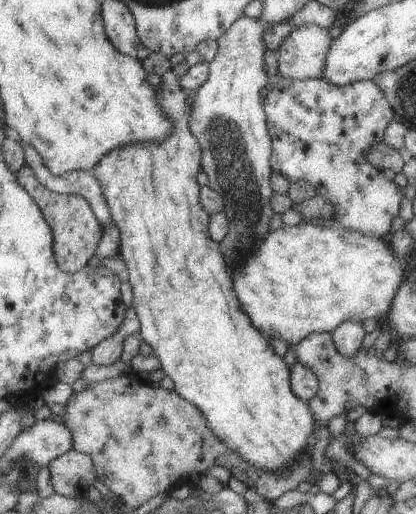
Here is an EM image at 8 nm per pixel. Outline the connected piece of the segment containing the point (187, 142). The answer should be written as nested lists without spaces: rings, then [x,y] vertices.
[[[168,69],[162,76],[160,86],[155,89],[158,93],[158,105],[164,111],[164,117],[168,117],[168,121],[172,121],[172,133],[160,141],[160,143],[148,143],[148,145],[128,145],[122,151],[114,149],[112,153],[108,153],[106,157],[100,159],[100,163],[96,163],[91,168],[91,173],[96,177],[96,181],[100,183],[100,189],[104,193],[104,199],[108,203],[110,213],[115,225],[120,233],[120,258],[125,260],[129,271],[128,281],[133,291],[133,307],[137,313],[140,322],[141,339],[151,345],[153,353],[160,359],[161,368],[166,375],[174,382],[175,392],[183,397],[188,403],[194,404],[204,415],[208,429],[220,439],[221,443],[228,445],[228,449],[232,449],[250,465],[256,465],[256,469],[263,471],[282,471],[288,469],[288,465],[292,465],[292,461],[298,461],[302,455],[307,452],[311,454],[310,445],[315,442],[314,428],[318,422],[312,413],[307,402],[302,401],[291,388],[290,370],[288,365],[284,363],[284,359],[274,351],[270,345],[269,338],[256,329],[249,317],[242,310],[236,292],[234,291],[232,280],[230,279],[230,271],[227,269],[224,255],[221,251],[221,244],[214,241],[208,235],[209,213],[202,207],[200,199],[201,186],[196,180],[196,175],[201,171],[202,149],[196,141],[196,137],[190,131],[190,111],[191,107],[187,101],[188,91],[182,88],[178,77]]]

